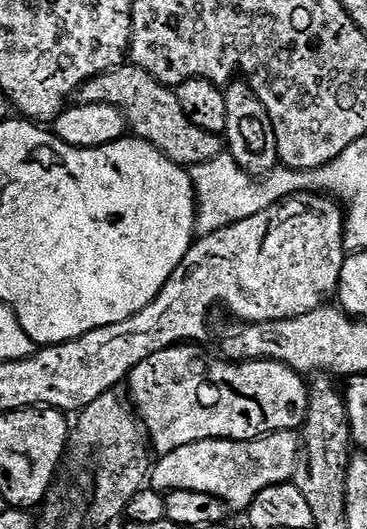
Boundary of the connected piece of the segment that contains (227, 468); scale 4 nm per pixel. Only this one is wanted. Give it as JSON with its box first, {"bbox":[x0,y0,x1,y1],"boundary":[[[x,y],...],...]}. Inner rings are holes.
{"bbox":[150,431,302,512],"boundary":[[[273,431],[259,439],[207,439],[182,445],[159,456],[150,472],[150,487],[161,493],[190,489],[223,499],[233,512],[247,512],[248,506],[270,485],[287,483],[296,474],[302,439],[296,431]]]}

